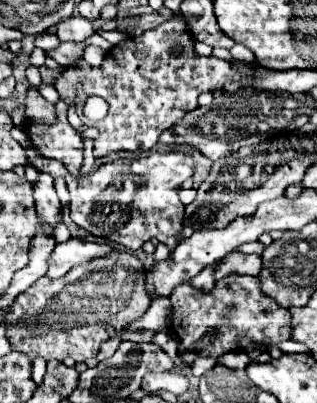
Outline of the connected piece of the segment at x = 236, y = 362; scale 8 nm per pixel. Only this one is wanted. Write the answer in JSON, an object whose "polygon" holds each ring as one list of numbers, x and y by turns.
{"polygon":[[231,351,231,353,223,355,223,357,219,357,219,363,229,367,229,369,245,369,247,363,251,363,251,361,249,361,245,351]]}

